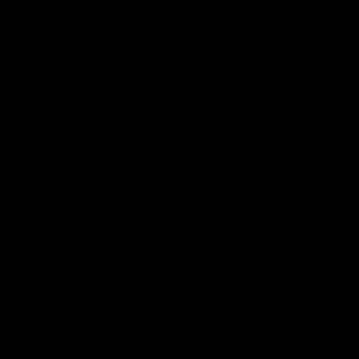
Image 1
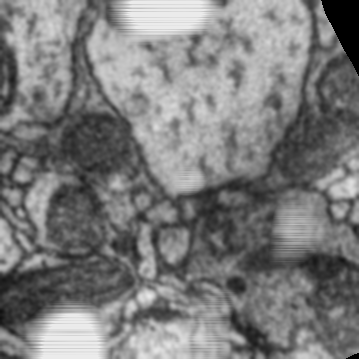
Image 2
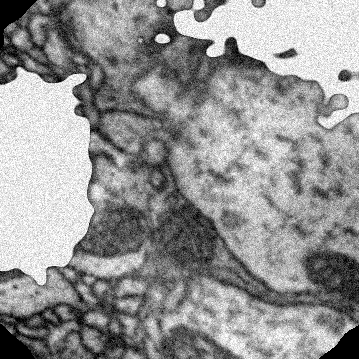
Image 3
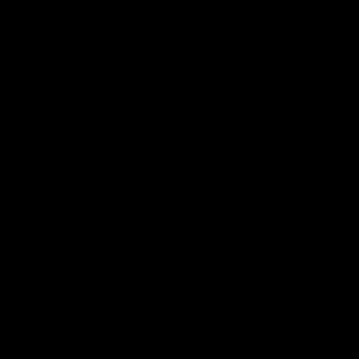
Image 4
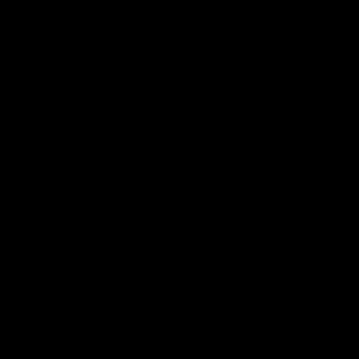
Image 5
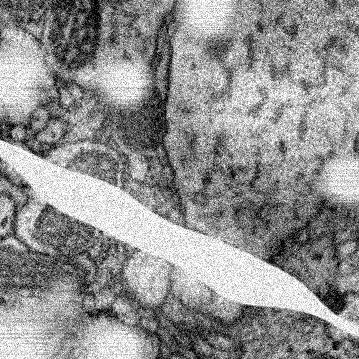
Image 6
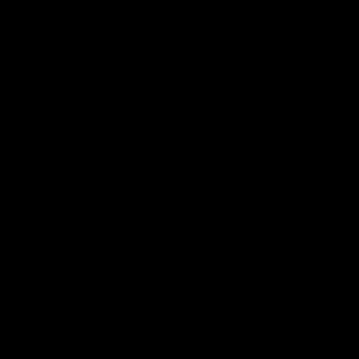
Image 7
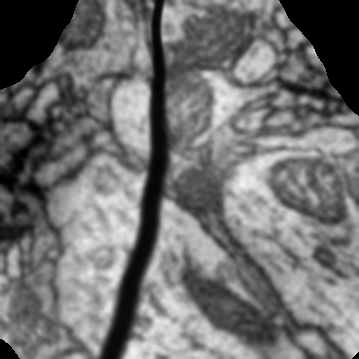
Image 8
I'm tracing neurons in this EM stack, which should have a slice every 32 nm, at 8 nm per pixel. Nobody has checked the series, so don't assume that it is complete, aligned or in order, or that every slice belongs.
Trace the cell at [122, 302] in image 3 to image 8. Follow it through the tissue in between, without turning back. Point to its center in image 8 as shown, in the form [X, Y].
[279, 120]

